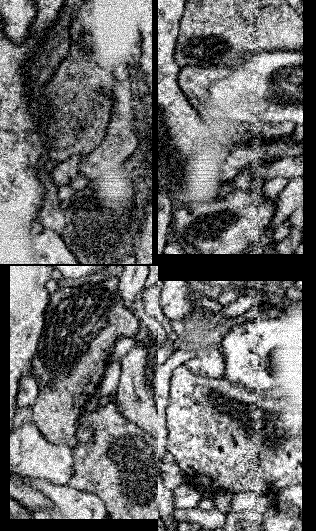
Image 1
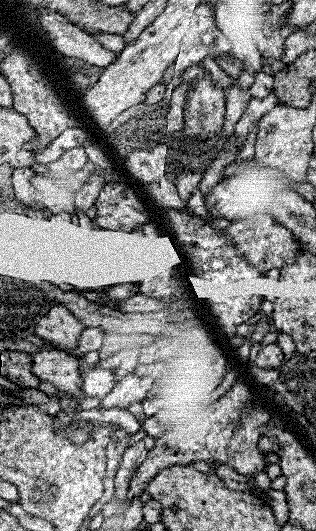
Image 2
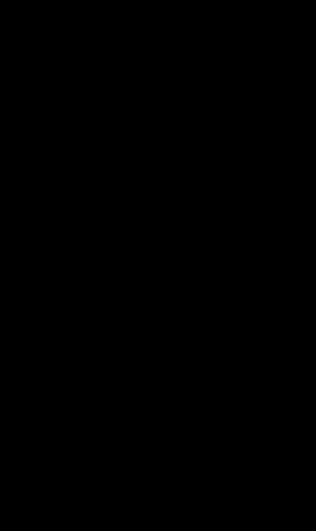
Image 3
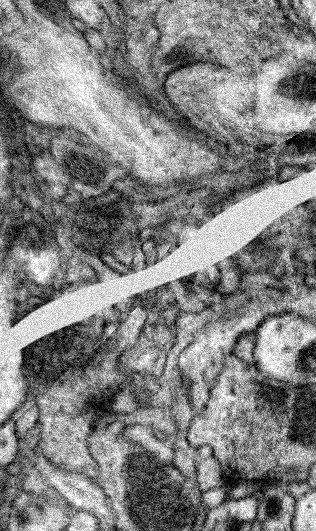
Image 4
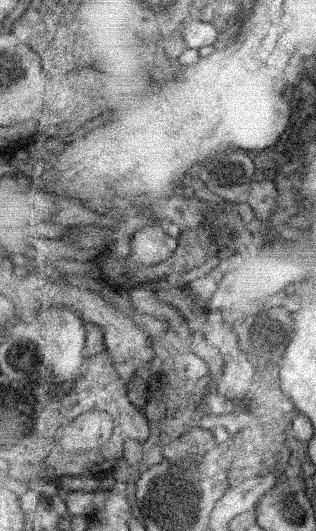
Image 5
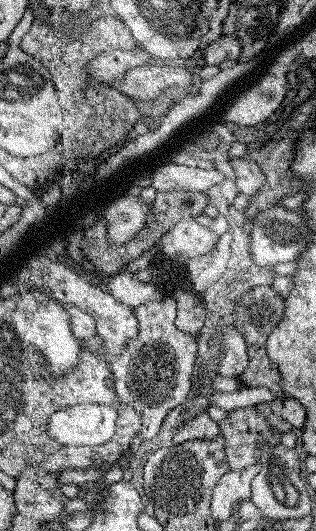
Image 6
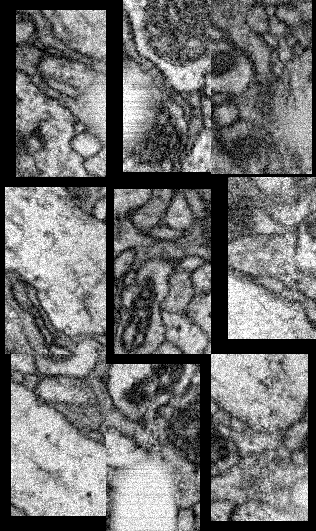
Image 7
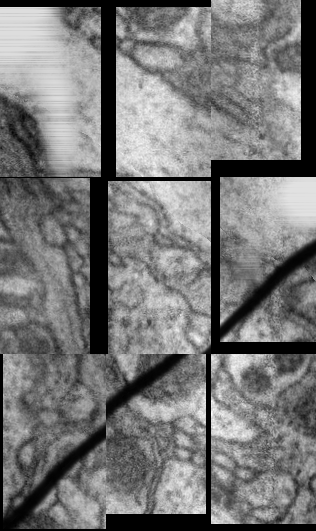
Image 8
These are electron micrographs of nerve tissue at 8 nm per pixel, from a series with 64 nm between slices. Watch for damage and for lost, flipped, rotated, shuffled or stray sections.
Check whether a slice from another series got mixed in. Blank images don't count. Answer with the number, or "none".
2

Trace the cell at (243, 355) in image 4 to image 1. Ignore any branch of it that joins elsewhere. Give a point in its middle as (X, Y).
(209, 362)

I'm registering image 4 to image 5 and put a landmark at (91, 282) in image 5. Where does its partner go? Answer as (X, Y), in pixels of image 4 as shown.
(248, 293)

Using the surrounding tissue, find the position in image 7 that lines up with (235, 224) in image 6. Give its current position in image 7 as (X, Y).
(274, 58)

